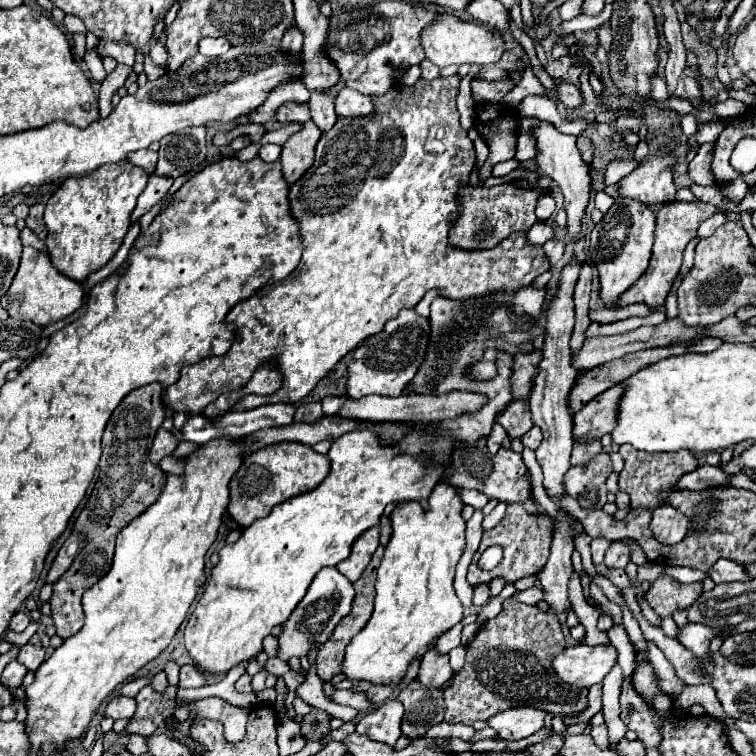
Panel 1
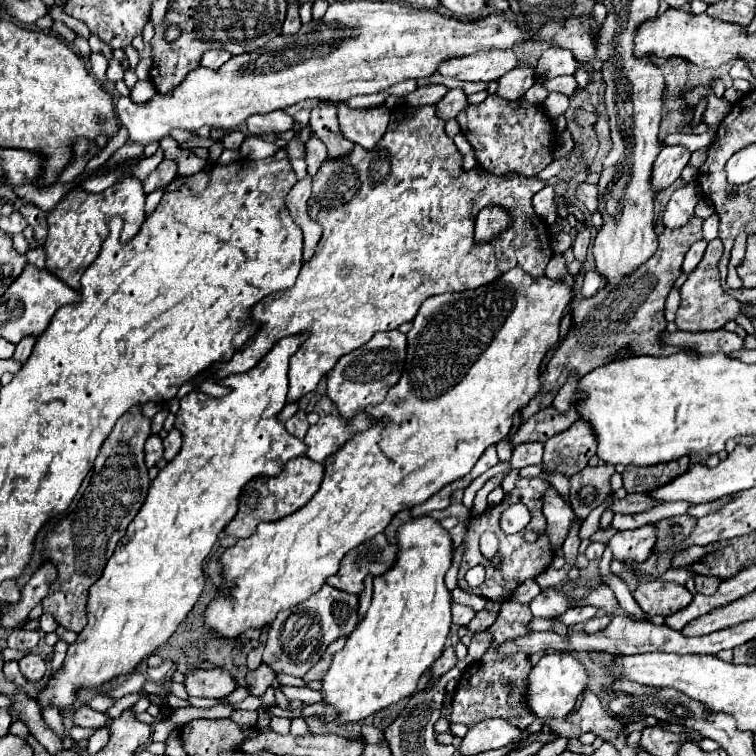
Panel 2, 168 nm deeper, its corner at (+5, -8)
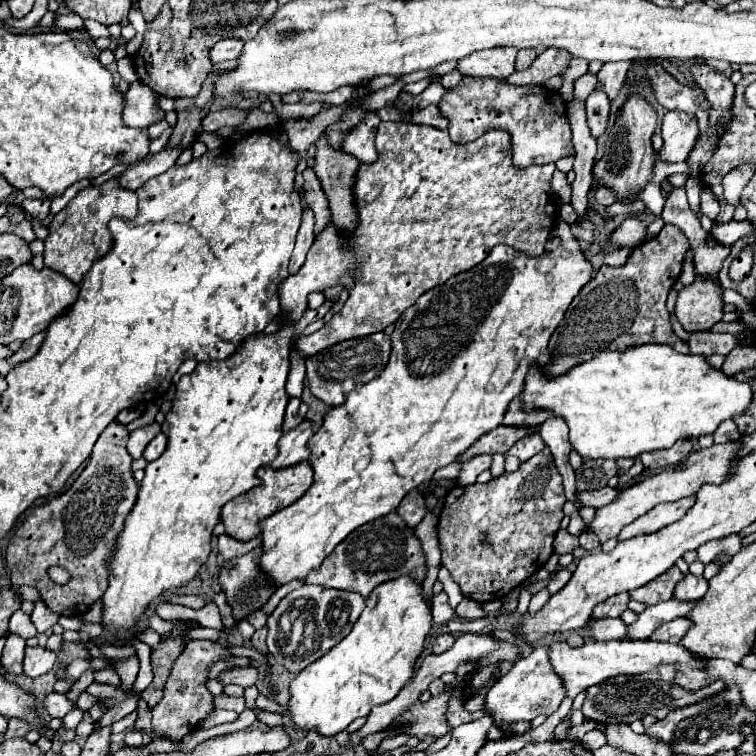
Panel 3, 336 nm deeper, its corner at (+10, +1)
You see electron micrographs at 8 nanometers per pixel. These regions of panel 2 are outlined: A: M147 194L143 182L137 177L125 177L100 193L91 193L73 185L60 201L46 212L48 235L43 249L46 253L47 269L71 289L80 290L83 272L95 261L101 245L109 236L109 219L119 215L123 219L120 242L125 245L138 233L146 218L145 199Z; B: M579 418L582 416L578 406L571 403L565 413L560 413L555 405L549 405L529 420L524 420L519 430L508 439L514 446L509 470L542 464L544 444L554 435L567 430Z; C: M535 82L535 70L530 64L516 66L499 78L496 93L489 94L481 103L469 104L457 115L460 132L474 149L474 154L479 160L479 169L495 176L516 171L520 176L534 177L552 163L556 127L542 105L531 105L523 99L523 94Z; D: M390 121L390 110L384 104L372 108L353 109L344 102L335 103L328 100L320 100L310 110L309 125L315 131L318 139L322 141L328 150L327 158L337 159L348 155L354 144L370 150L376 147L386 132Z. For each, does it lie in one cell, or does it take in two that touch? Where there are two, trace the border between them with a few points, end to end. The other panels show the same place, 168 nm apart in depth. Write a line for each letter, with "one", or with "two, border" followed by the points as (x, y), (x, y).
A: one
B: two, border (544, 443), (526, 441), (513, 445)
C: two, border (495, 93), (509, 100), (522, 98)
D: two, border (336, 104), (339, 130), (353, 144)

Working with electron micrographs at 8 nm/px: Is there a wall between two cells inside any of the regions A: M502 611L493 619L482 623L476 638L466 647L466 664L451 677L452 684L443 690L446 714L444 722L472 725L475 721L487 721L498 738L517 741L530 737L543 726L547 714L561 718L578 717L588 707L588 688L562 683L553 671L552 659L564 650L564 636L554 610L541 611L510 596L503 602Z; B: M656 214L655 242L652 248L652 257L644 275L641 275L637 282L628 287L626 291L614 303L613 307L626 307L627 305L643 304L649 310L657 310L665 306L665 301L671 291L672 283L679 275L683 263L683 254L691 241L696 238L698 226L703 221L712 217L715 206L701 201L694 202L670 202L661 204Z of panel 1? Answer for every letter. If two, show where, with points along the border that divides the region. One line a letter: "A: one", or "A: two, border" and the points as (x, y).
A: two, border (546, 714), (540, 708), (522, 705), (501, 710), (486, 720)
B: one

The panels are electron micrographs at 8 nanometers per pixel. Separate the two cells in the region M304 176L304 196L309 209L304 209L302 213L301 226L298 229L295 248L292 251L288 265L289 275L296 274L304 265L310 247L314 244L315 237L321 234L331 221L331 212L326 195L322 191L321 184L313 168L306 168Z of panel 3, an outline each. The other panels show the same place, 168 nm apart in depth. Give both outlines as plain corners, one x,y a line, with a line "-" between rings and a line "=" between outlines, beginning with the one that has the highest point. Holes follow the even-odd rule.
307,167
303,172
303,176
303,200
310,205
309,209
312,209
312,212
314,212
314,235
315,237
318,237
318,234
321,234
323,230
326,230
326,227
329,226
329,221
331,221
329,203
326,199
326,195
322,191
321,184
319,183
314,169
=
304,209
301,226
296,235
295,248
288,265
289,275
296,274
304,265
310,247
315,241
314,226
314,212
312,212
312,209

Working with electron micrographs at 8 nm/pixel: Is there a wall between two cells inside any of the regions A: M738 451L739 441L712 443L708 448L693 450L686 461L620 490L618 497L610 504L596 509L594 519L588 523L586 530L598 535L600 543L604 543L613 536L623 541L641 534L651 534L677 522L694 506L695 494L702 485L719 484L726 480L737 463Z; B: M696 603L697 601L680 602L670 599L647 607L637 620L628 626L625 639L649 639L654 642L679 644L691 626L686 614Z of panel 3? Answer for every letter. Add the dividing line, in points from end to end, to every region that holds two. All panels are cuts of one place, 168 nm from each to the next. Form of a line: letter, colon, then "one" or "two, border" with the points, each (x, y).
A: two, border (694, 495), (658, 503), (626, 525), (617, 536)
B: two, border (685, 617), (674, 617), (670, 621), (666, 621), (649, 638)

